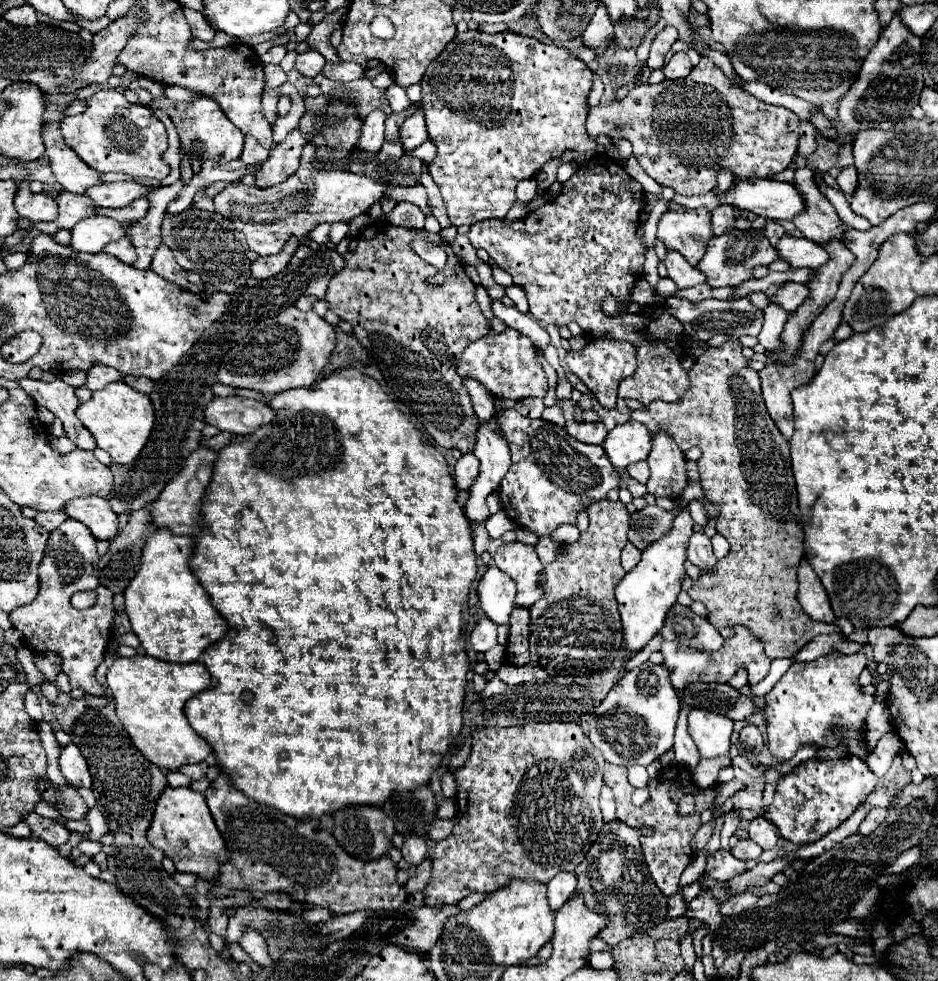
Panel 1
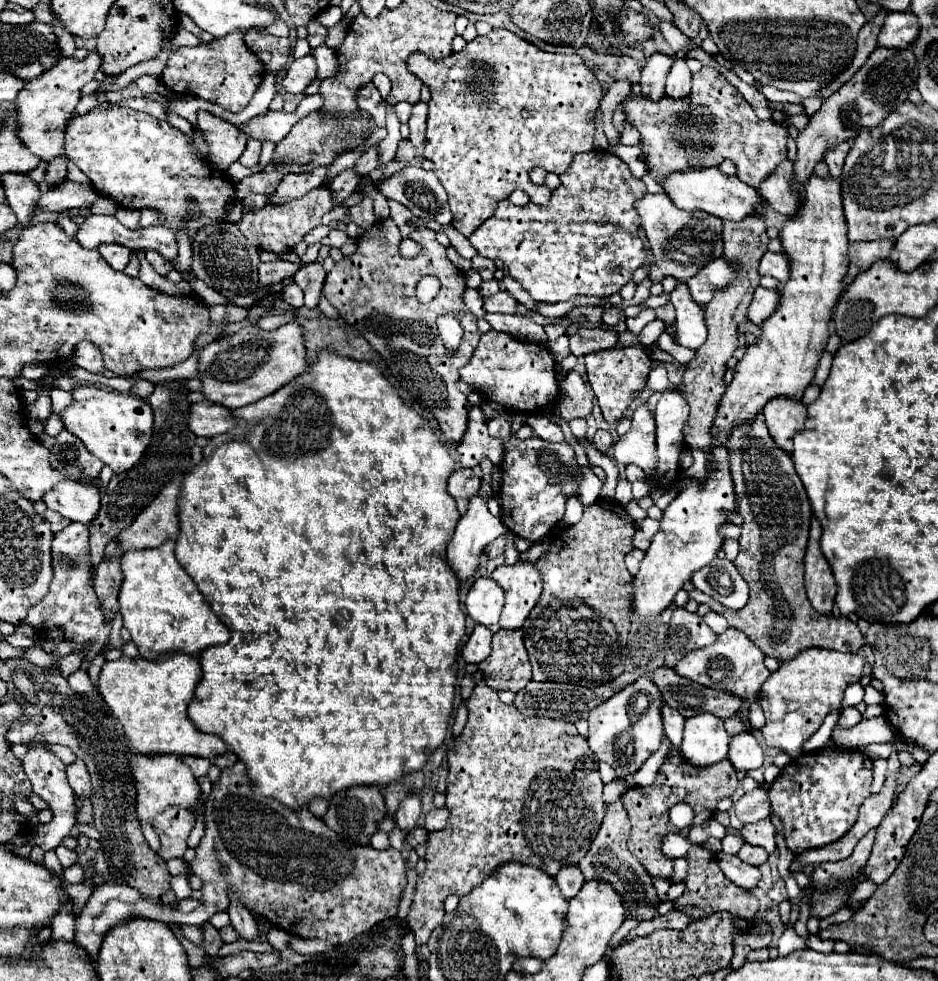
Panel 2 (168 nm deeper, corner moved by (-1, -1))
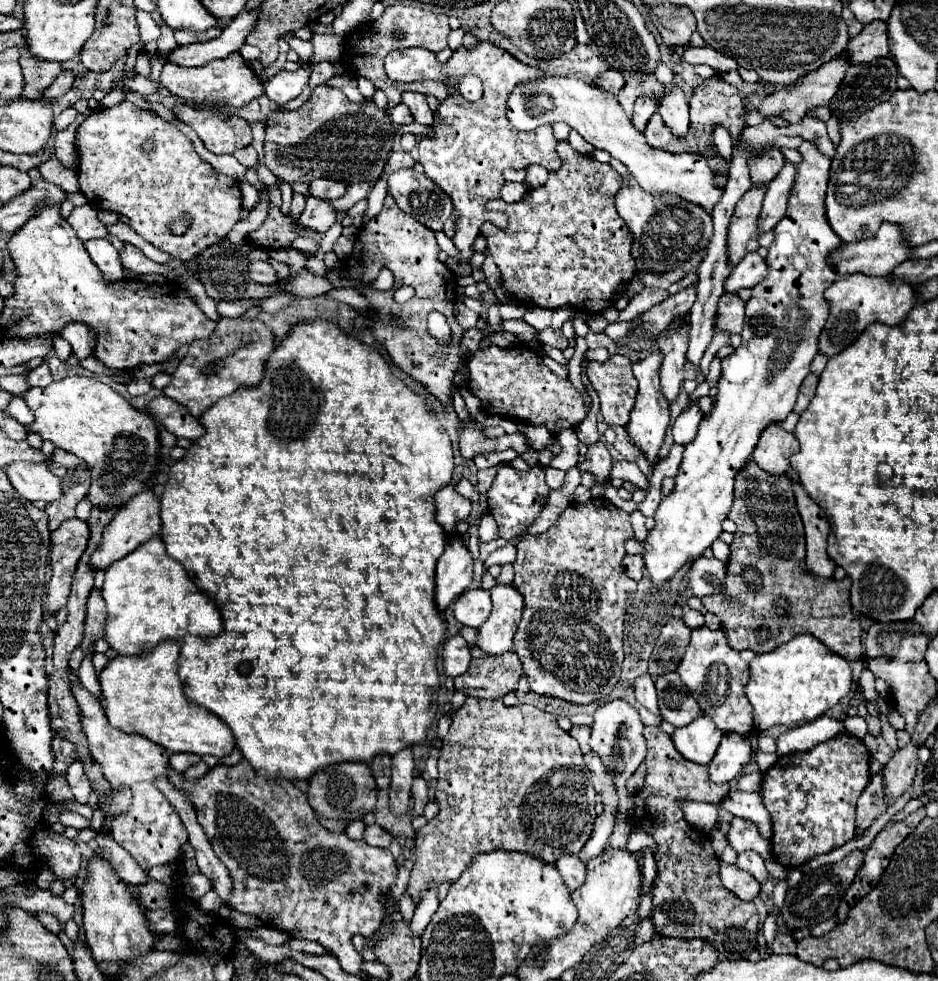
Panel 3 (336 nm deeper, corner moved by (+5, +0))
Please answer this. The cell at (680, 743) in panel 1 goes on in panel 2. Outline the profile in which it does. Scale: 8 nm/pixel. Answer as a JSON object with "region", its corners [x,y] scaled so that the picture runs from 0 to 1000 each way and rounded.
{"region":[[[709,716],[705,720],[705,732],[707,732],[707,740],[709,740],[709,746],[715,754],[715,758],[724,760],[726,758],[726,742],[730,740],[730,732],[726,732],[726,728],[722,728],[722,724],[713,722]]]}

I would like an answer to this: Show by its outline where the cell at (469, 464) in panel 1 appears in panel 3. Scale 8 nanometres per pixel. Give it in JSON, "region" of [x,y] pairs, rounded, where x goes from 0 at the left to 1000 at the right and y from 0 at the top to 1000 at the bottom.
{"region":[[[474,494],[464,505],[466,511],[466,527],[477,543],[485,541],[485,533],[489,529],[498,529],[502,523],[502,511],[485,501],[485,494]]]}

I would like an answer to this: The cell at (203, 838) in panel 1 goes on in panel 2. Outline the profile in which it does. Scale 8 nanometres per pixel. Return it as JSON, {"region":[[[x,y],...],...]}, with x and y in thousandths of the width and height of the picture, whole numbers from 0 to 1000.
{"region":[[[142,769],[138,773],[138,785],[140,785],[142,797],[144,797],[144,807],[146,807],[144,822],[146,822],[146,832],[150,836],[157,836],[161,840],[163,834],[180,822],[197,822],[204,828],[214,824],[212,799],[208,797],[208,791],[201,785],[201,781],[191,777],[189,771],[184,771],[184,769],[165,769],[165,771]]]}

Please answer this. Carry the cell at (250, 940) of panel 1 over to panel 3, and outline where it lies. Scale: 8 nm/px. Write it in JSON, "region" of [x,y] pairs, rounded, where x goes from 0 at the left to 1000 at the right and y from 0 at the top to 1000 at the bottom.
{"region":[[[165,796],[167,804],[182,817],[182,821],[187,821],[187,825],[191,825],[189,829],[193,831],[199,849],[201,849],[201,859],[208,865],[208,878],[214,886],[214,890],[227,900],[227,908],[238,916],[238,920],[242,920],[246,916],[246,892],[242,890],[242,884],[229,874],[214,841],[210,839],[208,833],[208,825],[201,821],[201,817],[189,806],[187,800],[180,800],[178,796]]]}

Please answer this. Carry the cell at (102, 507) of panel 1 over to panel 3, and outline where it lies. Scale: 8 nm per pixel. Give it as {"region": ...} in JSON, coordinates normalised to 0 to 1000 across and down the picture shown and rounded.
{"region":[[[12,472],[7,476],[7,486],[16,501],[31,511],[54,513],[67,507],[63,486],[59,486],[48,472]]]}

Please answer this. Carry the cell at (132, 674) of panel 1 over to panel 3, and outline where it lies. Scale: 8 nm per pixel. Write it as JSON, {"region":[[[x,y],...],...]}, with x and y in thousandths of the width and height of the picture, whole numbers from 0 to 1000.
{"region":[[[172,653],[157,666],[144,670],[120,670],[106,686],[106,717],[120,741],[138,749],[150,749],[176,761],[180,768],[240,772],[251,761],[248,747],[231,729],[197,713],[189,688],[191,664],[191,653]]]}

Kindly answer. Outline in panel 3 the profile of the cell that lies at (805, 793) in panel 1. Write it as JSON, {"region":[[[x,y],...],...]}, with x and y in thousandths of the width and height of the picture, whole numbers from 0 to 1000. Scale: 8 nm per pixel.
{"region":[[[894,749],[860,768],[830,772],[813,796],[813,819],[824,837],[824,876],[835,884],[852,884],[869,872],[907,857],[912,819],[924,798],[926,766],[909,749]]]}

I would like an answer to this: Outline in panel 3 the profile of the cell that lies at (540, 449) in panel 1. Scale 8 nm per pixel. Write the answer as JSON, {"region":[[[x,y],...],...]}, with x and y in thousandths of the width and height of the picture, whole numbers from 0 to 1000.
{"region":[[[532,472],[528,490],[523,494],[523,498],[519,501],[519,509],[521,509],[521,523],[526,525],[526,529],[532,535],[532,547],[536,549],[553,549],[562,537],[577,525],[581,511],[587,503],[587,496],[581,492],[581,480],[570,476],[566,480],[553,480],[549,476],[545,476],[543,472]]]}

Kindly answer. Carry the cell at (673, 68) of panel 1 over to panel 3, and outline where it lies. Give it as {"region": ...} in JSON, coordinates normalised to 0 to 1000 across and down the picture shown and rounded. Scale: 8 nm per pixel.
{"region":[[[720,87],[711,89],[709,97],[705,99],[705,107],[700,113],[720,138],[726,140],[732,136],[735,111],[732,111],[732,99],[730,99],[726,89],[720,89]]]}

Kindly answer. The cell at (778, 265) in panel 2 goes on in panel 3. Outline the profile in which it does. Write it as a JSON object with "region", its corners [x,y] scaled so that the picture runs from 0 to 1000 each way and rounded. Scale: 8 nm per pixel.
{"region":[[[796,258],[779,282],[773,286],[773,297],[786,299],[790,293],[803,293],[818,280],[818,266],[809,258]]]}

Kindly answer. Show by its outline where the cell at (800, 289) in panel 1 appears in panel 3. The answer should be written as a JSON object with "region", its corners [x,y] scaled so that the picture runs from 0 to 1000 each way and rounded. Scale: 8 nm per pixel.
{"region":[[[771,299],[767,305],[767,315],[764,315],[764,327],[762,333],[767,337],[779,337],[779,339],[790,339],[792,333],[792,317],[794,311],[786,299]]]}

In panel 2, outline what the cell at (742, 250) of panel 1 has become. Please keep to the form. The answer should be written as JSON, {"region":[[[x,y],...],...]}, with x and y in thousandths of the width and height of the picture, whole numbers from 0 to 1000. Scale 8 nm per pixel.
{"region":[[[764,263],[745,275],[743,281],[735,283],[730,290],[737,298],[737,306],[743,310],[754,310],[764,296],[786,283],[786,273],[777,271],[775,265]]]}

